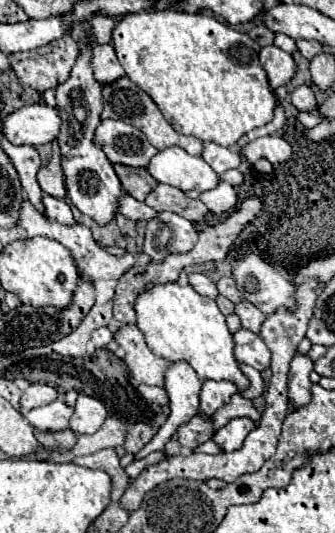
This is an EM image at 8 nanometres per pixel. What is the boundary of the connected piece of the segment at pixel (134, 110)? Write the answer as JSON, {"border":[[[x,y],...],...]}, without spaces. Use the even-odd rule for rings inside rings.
{"border":[[[121,77],[121,79],[113,81],[113,83],[103,85],[103,113],[101,113],[101,119],[123,119],[129,125],[135,125],[137,129],[141,129],[147,135],[149,143],[153,147],[157,147],[157,149],[165,149],[165,147],[177,145],[177,147],[185,149],[189,155],[201,155],[201,151],[203,151],[201,139],[177,133],[165,121],[165,117],[161,115],[159,107],[155,105],[155,101],[141,87],[137,87],[129,77]]]}

